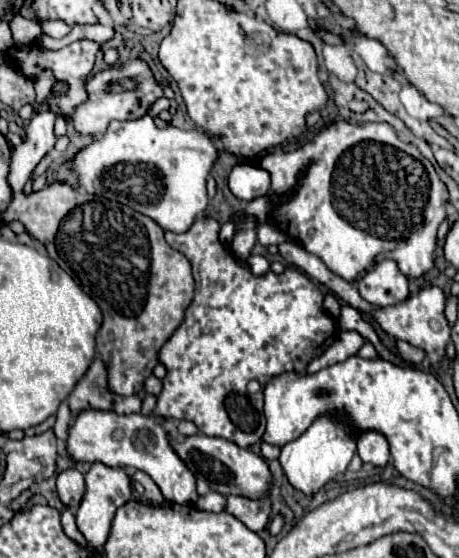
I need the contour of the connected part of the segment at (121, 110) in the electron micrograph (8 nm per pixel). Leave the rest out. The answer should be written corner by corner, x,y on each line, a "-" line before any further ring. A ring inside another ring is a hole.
141,58
129,60
121,66
111,66
103,72
93,74
91,78
85,80
85,88
89,92
89,100
85,104
79,104
71,116
65,116
65,122
71,120
75,130
83,136
103,136
103,132
107,130
111,120
135,120
139,116
145,116
151,110
151,106
155,104
155,100
159,100
163,96
163,90
159,90
159,84
155,82
155,76
153,76
151,68
-
127,76
137,78
137,84
139,84
137,90
121,92
121,94
107,94
107,84
111,80
127,78

